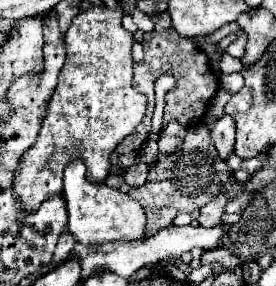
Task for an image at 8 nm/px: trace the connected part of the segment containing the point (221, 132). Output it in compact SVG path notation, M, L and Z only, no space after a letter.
M222 115L212 127L212 141L222 159L226 159L234 151L234 119L230 115Z

